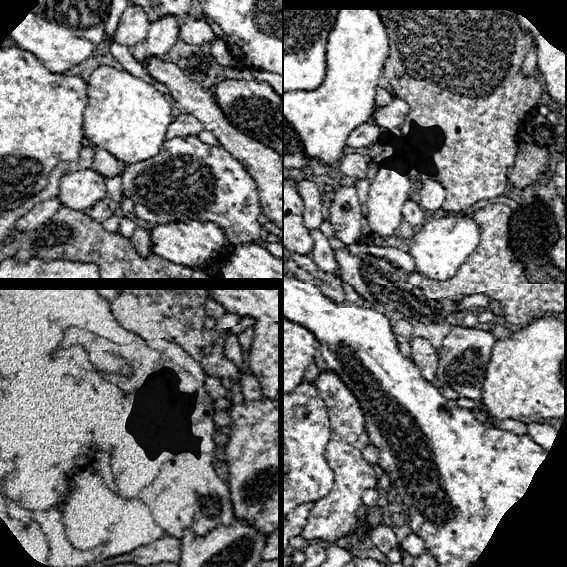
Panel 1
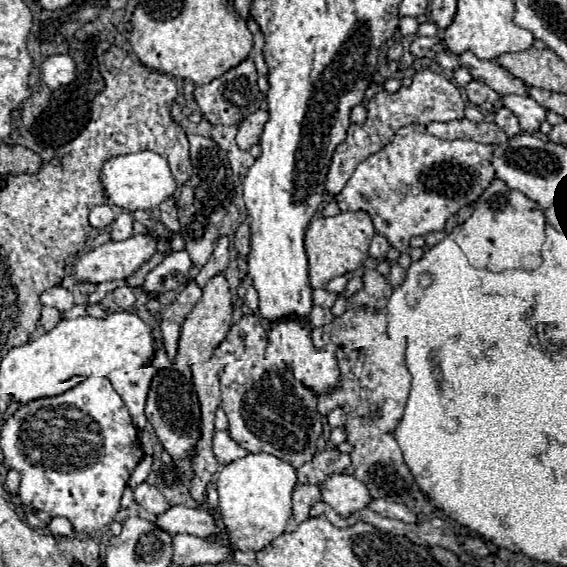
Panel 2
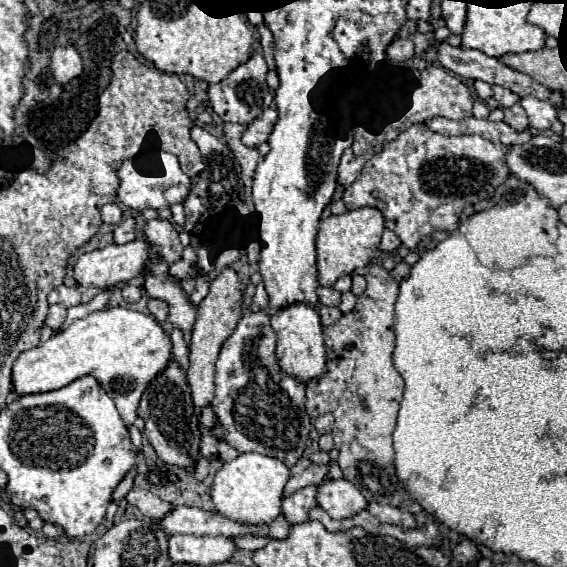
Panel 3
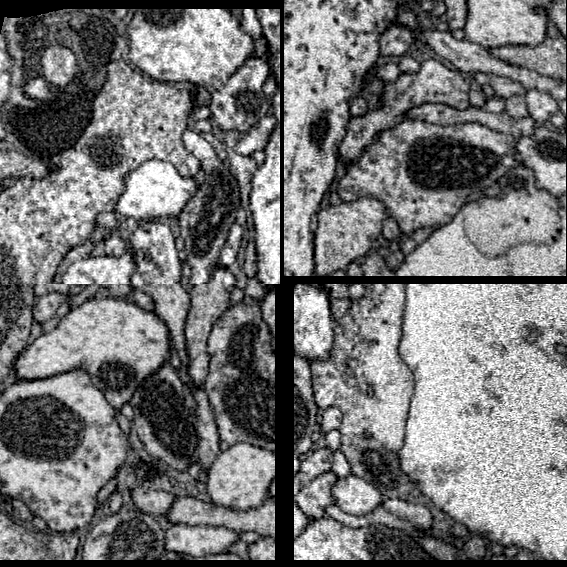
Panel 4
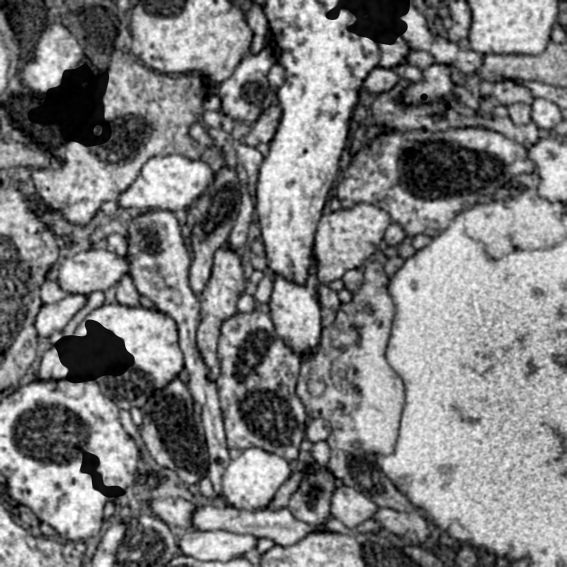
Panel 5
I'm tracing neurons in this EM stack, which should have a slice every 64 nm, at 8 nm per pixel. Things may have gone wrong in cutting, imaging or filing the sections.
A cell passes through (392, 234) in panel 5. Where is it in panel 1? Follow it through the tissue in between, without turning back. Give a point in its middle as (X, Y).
(250, 390)

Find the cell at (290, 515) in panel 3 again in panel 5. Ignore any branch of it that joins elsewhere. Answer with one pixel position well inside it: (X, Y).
(312, 504)

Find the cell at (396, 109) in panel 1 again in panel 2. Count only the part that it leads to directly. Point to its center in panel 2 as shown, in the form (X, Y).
(60, 298)

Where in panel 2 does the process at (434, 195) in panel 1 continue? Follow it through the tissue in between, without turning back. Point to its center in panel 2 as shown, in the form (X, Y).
(99, 219)

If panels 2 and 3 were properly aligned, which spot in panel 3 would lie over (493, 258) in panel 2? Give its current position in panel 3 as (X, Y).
(501, 257)

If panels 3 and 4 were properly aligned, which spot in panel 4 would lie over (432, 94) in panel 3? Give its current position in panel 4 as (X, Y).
(430, 86)

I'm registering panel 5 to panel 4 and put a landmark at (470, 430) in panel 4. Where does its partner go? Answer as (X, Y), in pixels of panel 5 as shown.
(460, 438)

